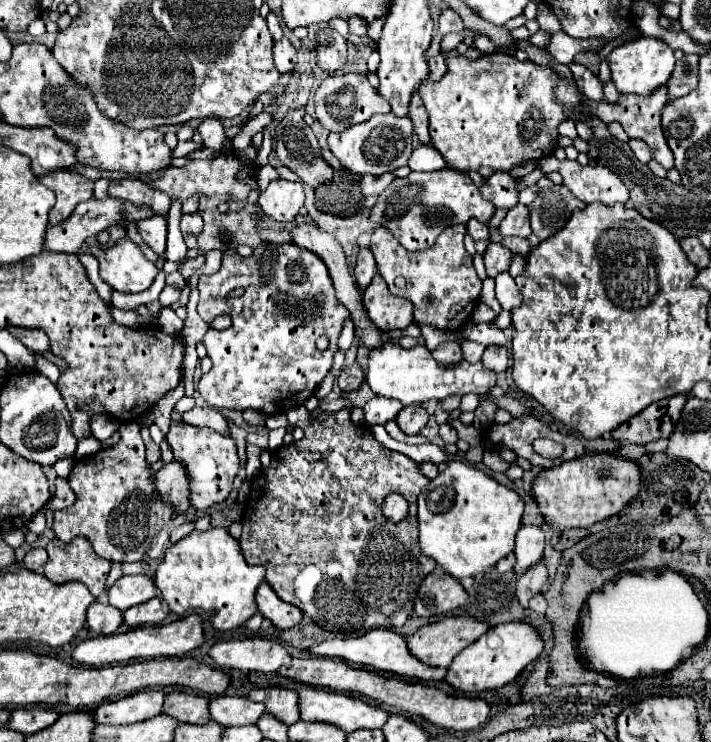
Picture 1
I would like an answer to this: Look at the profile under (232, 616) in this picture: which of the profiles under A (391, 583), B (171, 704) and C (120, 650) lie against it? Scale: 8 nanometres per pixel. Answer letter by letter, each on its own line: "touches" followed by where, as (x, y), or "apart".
A: touches (250, 564)
B: apart
C: touches (188, 613)

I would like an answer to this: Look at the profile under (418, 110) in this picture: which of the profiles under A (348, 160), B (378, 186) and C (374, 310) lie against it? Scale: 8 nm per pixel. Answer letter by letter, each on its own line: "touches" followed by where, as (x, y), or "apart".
A: touches (412, 123)
B: apart
C: apart

